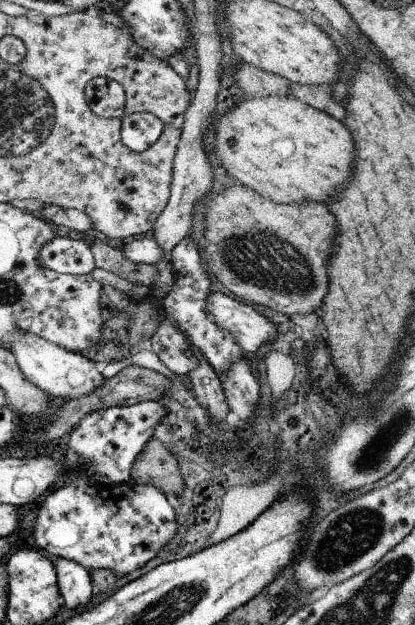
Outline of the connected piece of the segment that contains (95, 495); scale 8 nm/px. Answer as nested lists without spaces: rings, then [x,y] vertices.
[[[69,474],[41,497],[39,514],[33,530],[38,549],[47,551],[55,557],[75,562],[90,574],[96,569],[108,569],[119,577],[143,567],[157,557],[157,552],[161,548],[165,548],[173,540],[177,532],[175,510],[171,508],[171,500],[156,487],[137,485],[132,482],[91,486],[87,479],[87,476],[81,474]]]

